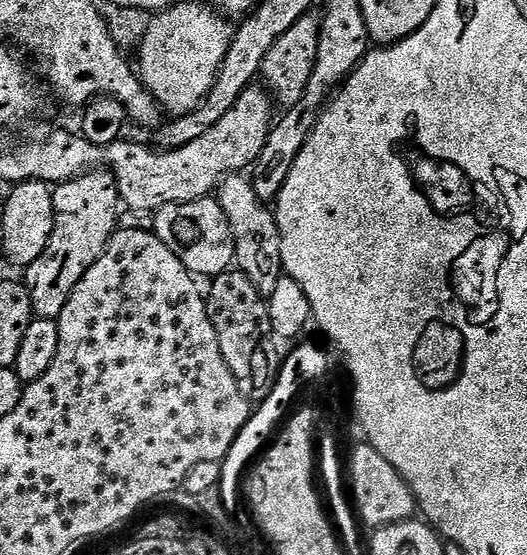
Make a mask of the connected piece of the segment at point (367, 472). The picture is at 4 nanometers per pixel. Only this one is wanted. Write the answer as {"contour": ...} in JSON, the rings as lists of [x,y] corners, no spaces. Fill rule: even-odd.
{"contour":[[[356,445],[351,451],[349,489],[353,494],[353,505],[357,510],[358,520],[364,526],[367,524],[368,530],[371,531],[381,529],[385,525],[412,520],[417,513],[415,495],[405,478],[397,471],[397,467],[393,467],[393,463],[389,463],[389,459],[385,459],[385,455],[378,453],[372,445]]]}

